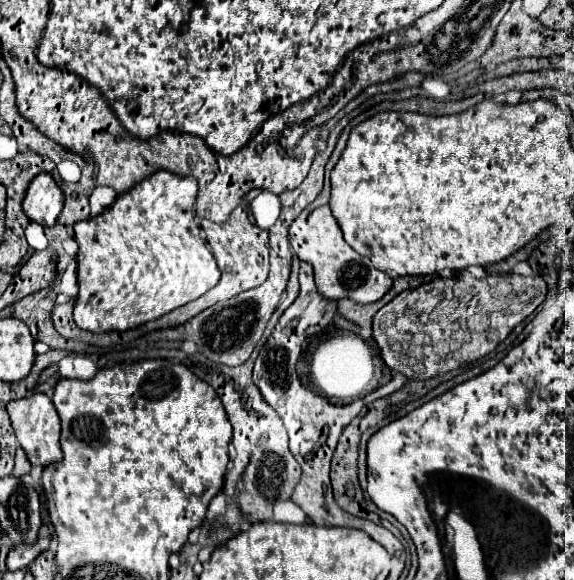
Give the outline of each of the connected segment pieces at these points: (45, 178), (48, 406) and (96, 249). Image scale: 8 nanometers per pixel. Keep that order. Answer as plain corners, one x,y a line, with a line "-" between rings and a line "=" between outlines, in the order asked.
38,174
26,192
24,212
32,222
42,226
56,224
64,208
64,192
50,174
=
32,394
22,400
12,400
6,404
6,412
10,416
14,434
32,466
48,466
52,462
62,460
62,450
58,442
60,440
60,418
58,418
58,412
52,400
46,394
=
156,172
136,184
136,188
118,196
112,208
94,218
80,220
74,226
74,240
80,246
76,254
80,292
76,296
74,322
82,330
96,334
132,330
200,298
218,284
220,270
206,242
200,238
200,226
194,222
196,192
198,182
194,178
176,176
172,172

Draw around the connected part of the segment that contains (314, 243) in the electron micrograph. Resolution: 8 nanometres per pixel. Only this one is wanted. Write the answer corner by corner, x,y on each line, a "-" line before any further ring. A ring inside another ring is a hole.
320,206
308,216
306,244
310,252
310,262
314,266
316,288
324,298
330,298
330,300
350,298
358,304
372,304
392,288
392,278
386,272
376,270
370,260
360,256
354,248
350,248
344,242
340,226
330,212
330,206

